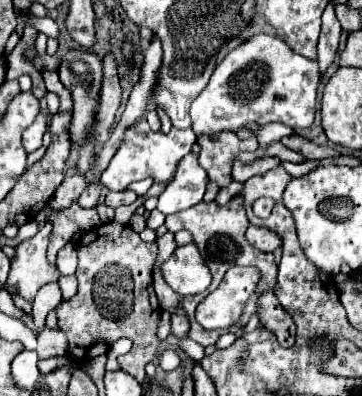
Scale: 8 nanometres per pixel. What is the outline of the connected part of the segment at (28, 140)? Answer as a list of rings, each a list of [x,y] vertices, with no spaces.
[[[38,114],[36,120],[22,132],[22,144],[26,152],[34,152],[42,146],[42,136],[46,132],[46,116]]]

